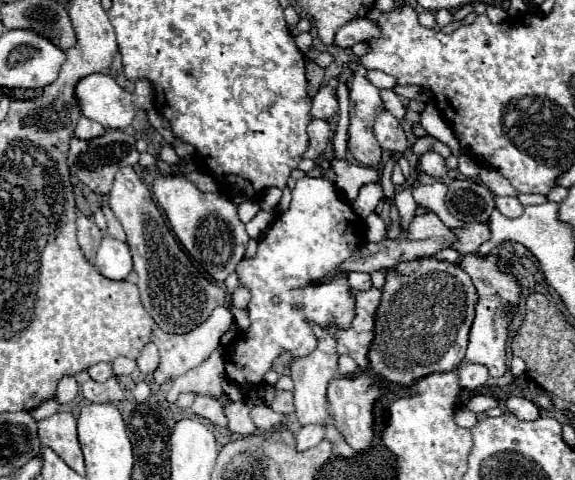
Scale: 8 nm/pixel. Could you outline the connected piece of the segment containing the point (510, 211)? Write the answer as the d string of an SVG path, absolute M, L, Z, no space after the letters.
M496 197L496 209L504 215L504 217L520 217L524 207L520 205L520 201L516 197Z

